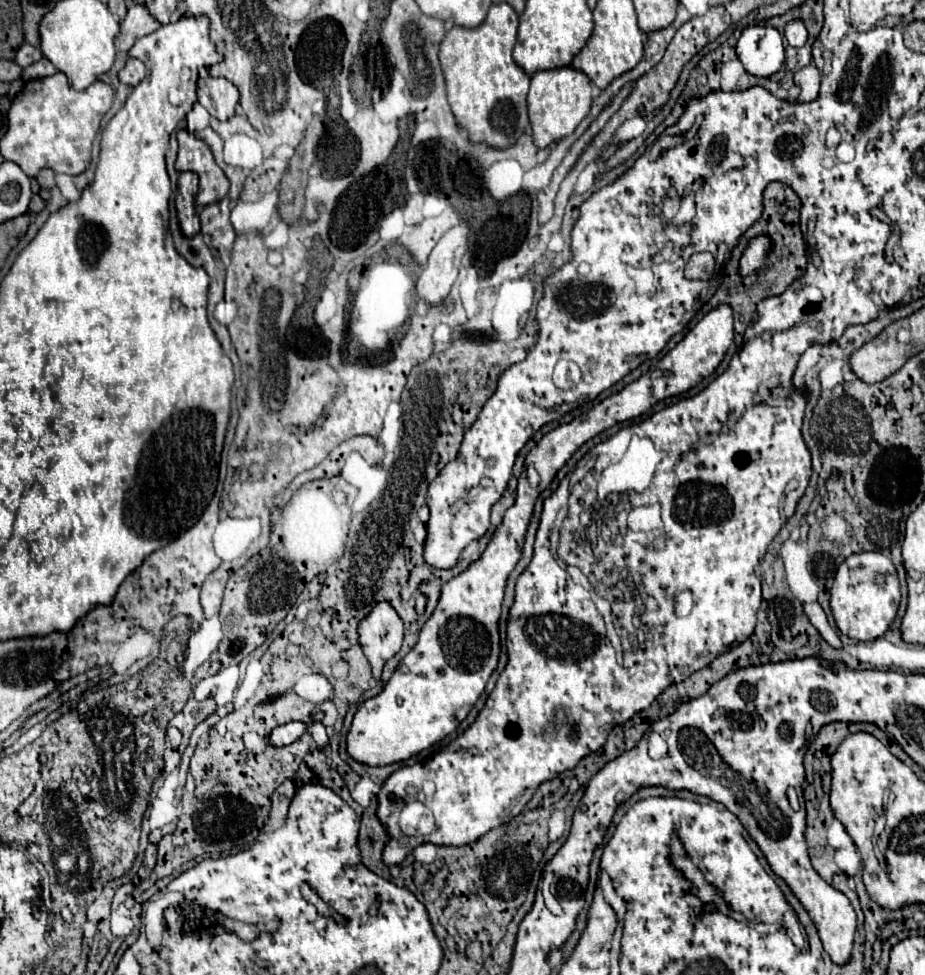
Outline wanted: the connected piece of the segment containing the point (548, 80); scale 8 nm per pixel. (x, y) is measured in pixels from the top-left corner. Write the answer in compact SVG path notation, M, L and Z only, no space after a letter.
M570 66L536 72L532 76L532 86L528 92L528 112L532 124L532 138L536 146L548 148L550 144L570 136L576 130L576 126L588 116L590 106L592 106L592 84L582 72Z

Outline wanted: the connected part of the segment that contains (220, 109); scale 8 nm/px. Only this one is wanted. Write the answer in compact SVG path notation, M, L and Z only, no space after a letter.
M204 76L198 80L198 102L218 120L228 120L234 116L240 92L226 78Z

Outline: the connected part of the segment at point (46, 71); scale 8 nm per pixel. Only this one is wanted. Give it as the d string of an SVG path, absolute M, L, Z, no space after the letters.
M42 58L40 62L36 62L36 64L32 64L32 66L28 66L26 70L24 70L24 74L22 74L22 80L32 80L32 78L44 78L44 76L52 76L52 74L56 74L56 68L52 66L52 62L48 62L46 58Z

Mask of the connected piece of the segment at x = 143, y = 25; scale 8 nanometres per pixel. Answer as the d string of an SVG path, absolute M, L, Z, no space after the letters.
M134 4L128 8L126 18L120 22L120 32L116 36L116 48L120 52L128 52L138 38L152 34L158 28L160 28L160 22L156 22L156 18L148 14L148 8L144 4Z

